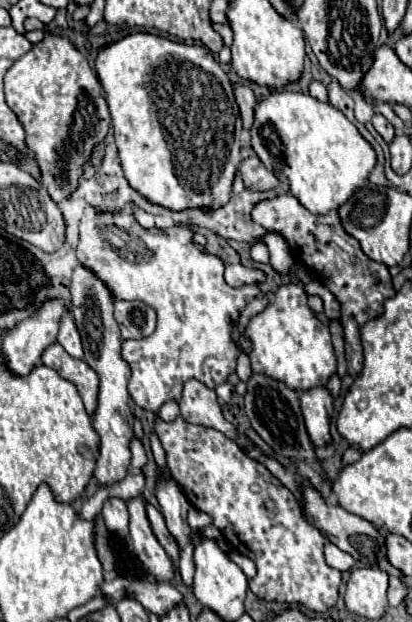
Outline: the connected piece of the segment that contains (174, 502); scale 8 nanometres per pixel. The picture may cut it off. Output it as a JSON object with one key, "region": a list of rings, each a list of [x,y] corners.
{"region":[[[157,475],[157,499],[161,505],[161,513],[167,521],[169,533],[175,537],[179,549],[183,549],[189,543],[191,527],[187,525],[187,511],[189,501],[183,495],[183,489],[177,485],[177,481],[169,479],[165,481],[163,475]]]}

